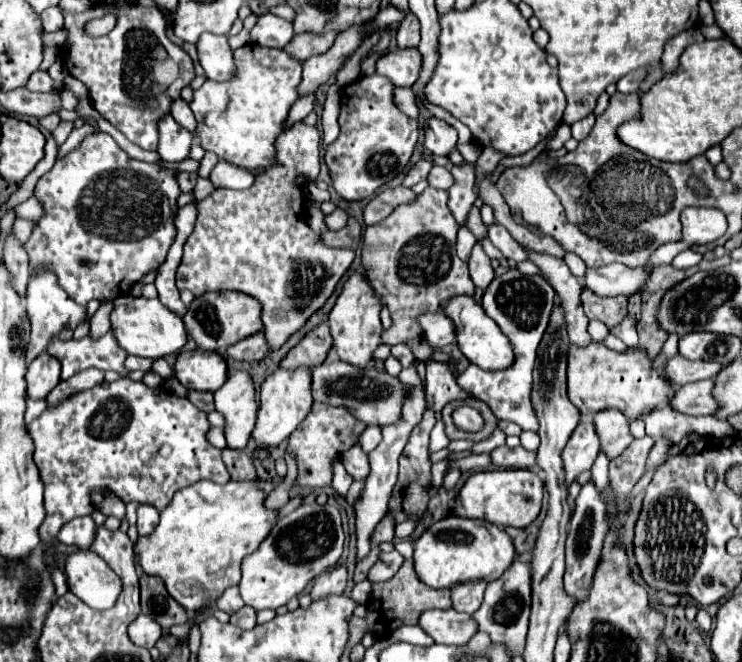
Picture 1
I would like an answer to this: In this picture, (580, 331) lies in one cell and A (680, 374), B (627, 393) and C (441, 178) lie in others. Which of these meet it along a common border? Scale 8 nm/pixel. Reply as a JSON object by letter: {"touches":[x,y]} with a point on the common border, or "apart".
{"A":"apart","B":{"touches":[580,344]},"C":"apart"}

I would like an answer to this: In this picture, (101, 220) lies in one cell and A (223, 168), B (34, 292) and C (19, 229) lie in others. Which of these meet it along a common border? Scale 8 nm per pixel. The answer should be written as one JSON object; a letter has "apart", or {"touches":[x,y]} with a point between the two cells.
{"A":"apart","B":{"touches":[59,284]},"C":{"touches":[31,232]}}

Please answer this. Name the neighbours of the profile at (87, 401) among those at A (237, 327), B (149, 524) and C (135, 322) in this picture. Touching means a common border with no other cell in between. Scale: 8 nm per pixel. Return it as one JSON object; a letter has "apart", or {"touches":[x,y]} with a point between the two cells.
{"A":"apart","B":{"touches":[151,504]},"C":"apart"}

